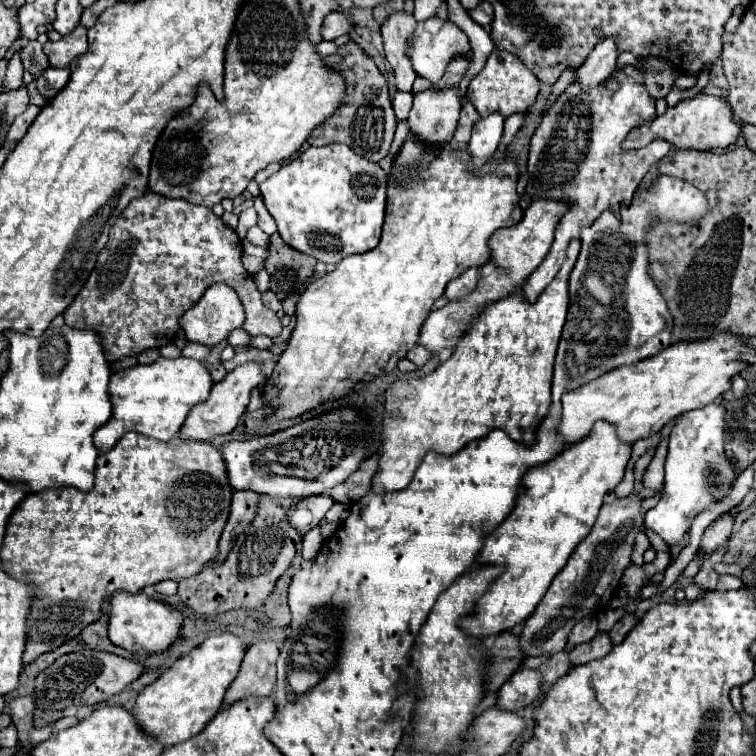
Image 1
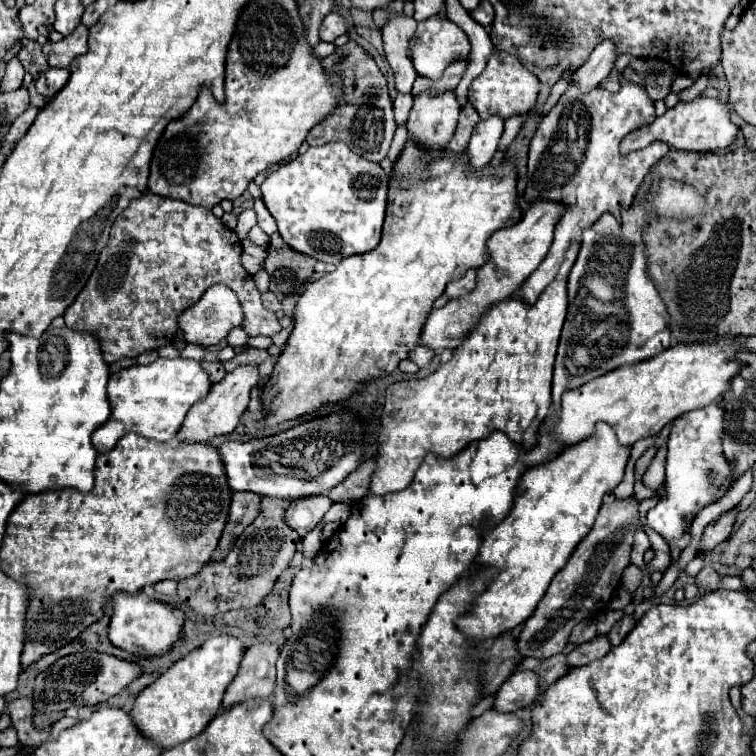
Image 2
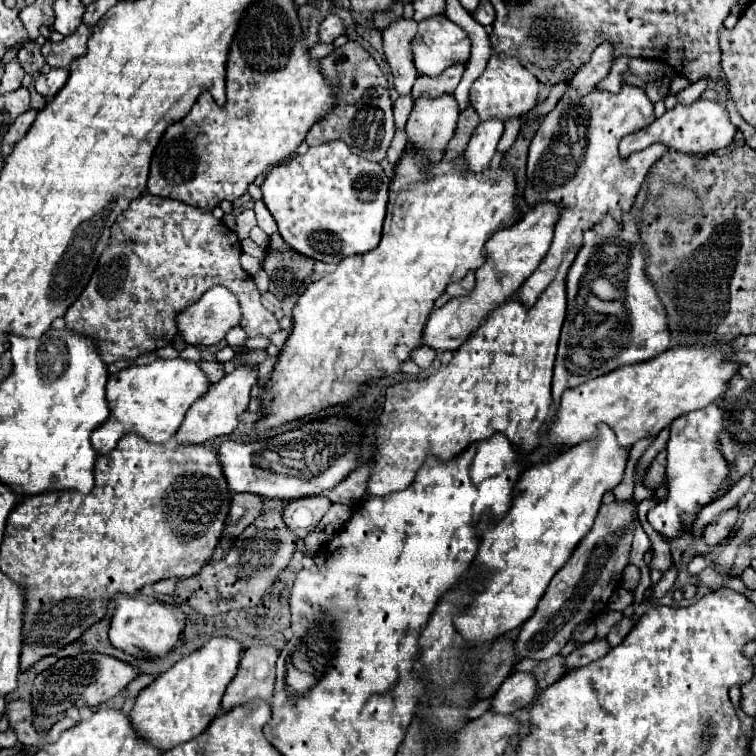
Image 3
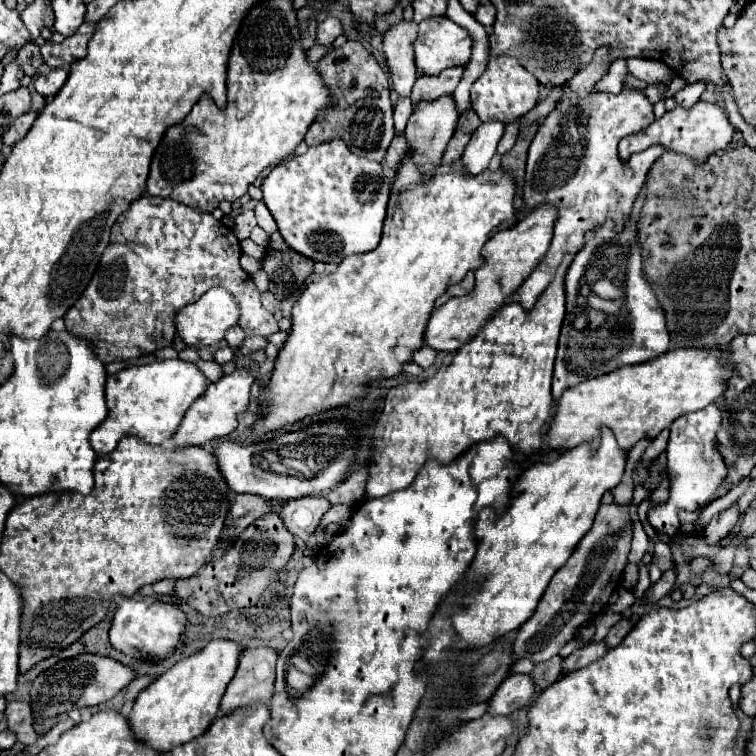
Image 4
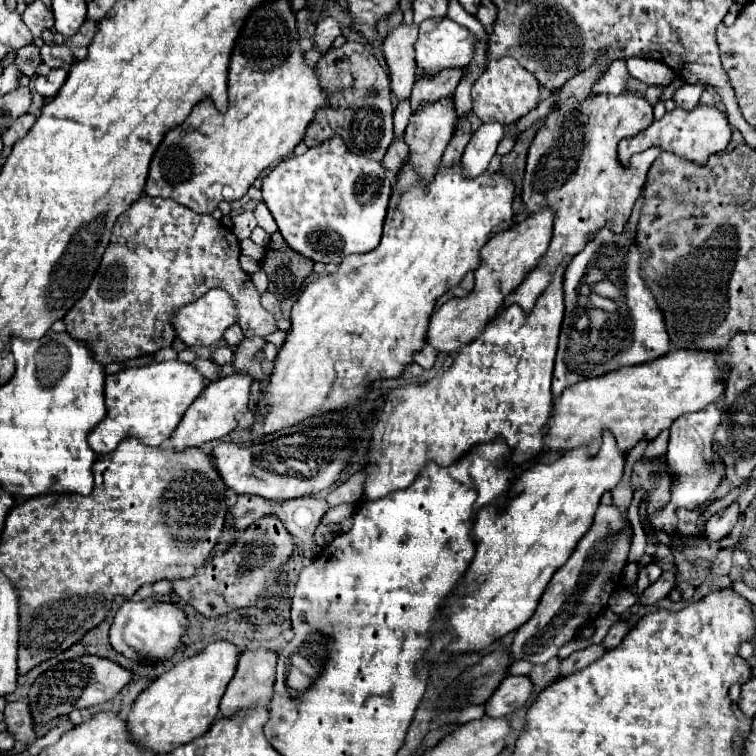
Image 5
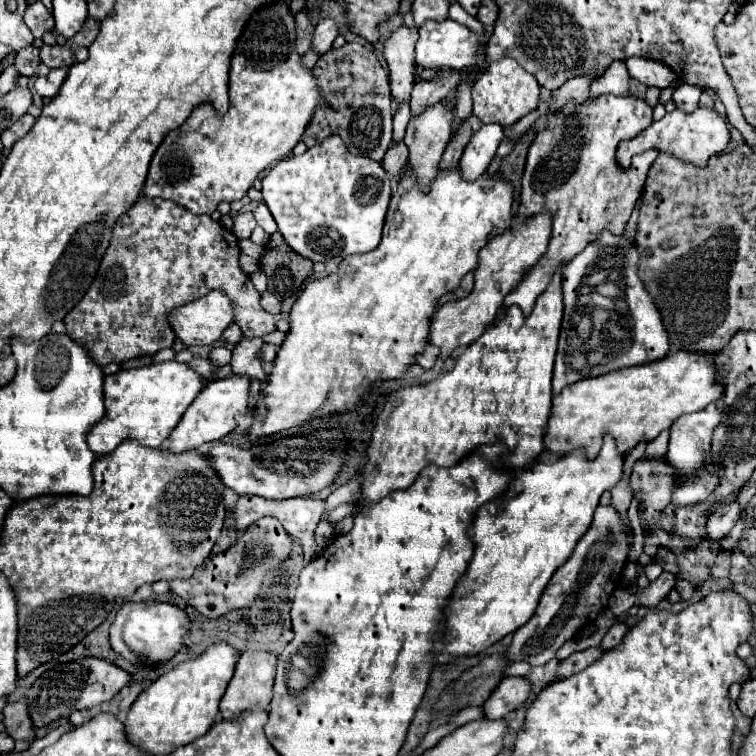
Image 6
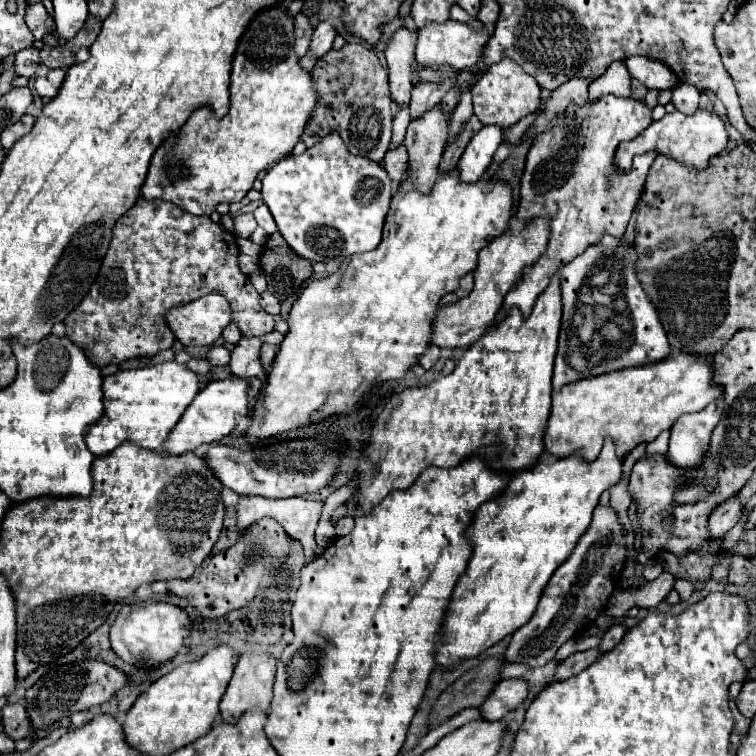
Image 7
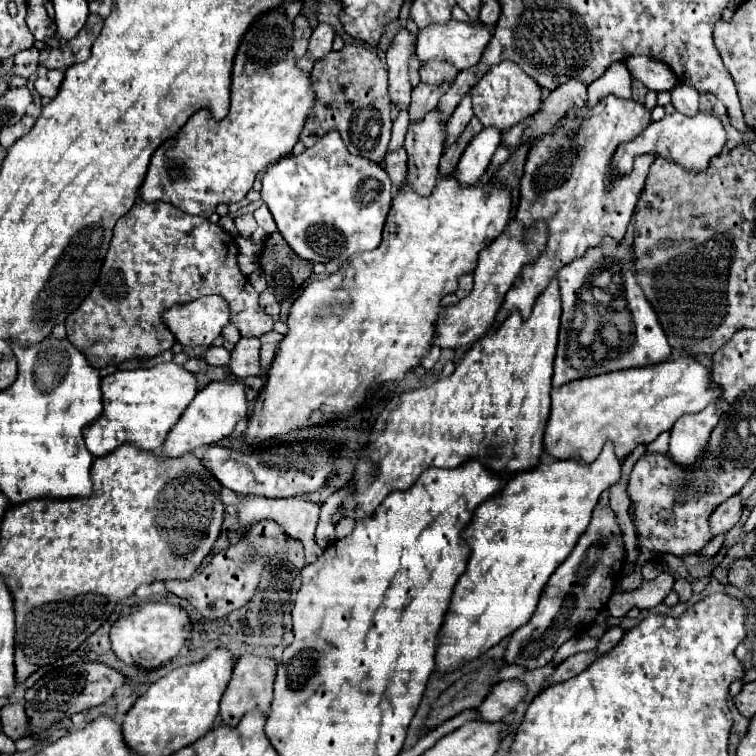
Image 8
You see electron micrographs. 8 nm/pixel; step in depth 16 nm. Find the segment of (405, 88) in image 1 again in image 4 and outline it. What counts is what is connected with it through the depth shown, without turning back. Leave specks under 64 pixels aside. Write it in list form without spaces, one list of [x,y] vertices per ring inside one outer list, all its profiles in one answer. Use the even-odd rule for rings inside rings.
[[[400,22],[384,36],[384,56],[392,76],[392,90],[396,96],[410,96],[412,84],[418,76],[414,60],[412,60],[412,44],[418,36],[416,22]]]

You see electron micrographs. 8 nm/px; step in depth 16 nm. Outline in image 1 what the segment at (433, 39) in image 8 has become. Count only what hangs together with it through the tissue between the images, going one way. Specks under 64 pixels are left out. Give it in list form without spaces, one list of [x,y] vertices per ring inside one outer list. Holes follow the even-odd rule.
[[[434,16],[434,18],[428,18],[424,22],[418,22],[418,28],[416,28],[414,36],[410,38],[408,58],[410,58],[418,76],[428,78],[428,80],[440,80],[448,62],[454,60],[456,56],[466,56],[468,50],[470,50],[468,36],[454,22]]]

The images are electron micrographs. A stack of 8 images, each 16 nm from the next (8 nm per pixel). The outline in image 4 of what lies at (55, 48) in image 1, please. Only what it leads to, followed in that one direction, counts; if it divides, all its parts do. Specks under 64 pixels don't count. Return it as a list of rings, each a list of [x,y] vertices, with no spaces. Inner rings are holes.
[[[84,22],[74,36],[66,38],[62,44],[52,44],[52,58],[44,58],[44,62],[50,68],[70,68],[68,64],[86,56],[86,46],[90,36],[94,36],[94,30],[96,24]]]

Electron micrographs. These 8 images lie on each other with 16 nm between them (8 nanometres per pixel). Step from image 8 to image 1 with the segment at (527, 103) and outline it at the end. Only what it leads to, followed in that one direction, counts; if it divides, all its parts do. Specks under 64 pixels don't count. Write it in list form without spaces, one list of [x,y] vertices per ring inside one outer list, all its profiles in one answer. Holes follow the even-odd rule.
[[[494,50],[484,66],[484,70],[470,82],[468,88],[468,100],[474,104],[474,108],[478,110],[478,114],[484,118],[492,112],[498,112],[500,116],[508,118],[510,114],[526,114],[532,104],[536,102],[540,90],[540,80],[536,80],[536,76],[524,68],[524,64],[520,64],[520,60],[508,52],[500,52]]]

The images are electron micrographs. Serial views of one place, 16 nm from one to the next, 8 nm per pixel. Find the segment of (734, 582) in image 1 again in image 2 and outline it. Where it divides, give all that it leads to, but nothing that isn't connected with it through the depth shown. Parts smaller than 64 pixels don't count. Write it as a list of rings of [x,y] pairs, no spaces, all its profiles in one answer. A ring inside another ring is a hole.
[[[724,575],[722,576],[721,583],[719,584],[719,589],[728,589],[728,590],[747,590],[741,578],[738,576]]]

